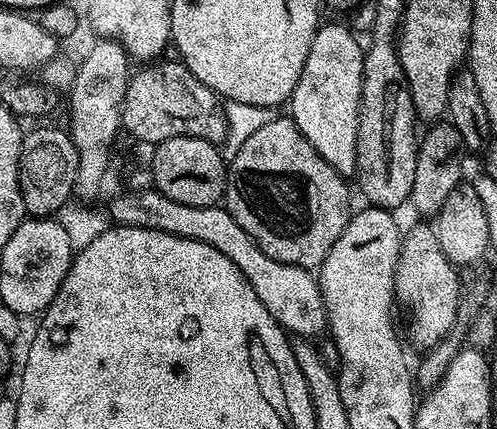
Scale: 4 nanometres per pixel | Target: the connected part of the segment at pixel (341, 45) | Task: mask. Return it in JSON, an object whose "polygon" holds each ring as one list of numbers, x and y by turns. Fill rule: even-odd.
{"polygon":[[328,24,317,28,314,42,310,42,310,54,306,54,306,66,302,66,302,74,298,78,298,86,294,86,290,101,290,119,298,126,298,130,318,150,320,157,345,178,356,175,356,147,358,146,358,122,360,121,360,99,362,98,362,82,364,81,363,43,356,41,357,33,351,27,343,28,340,24]]}

